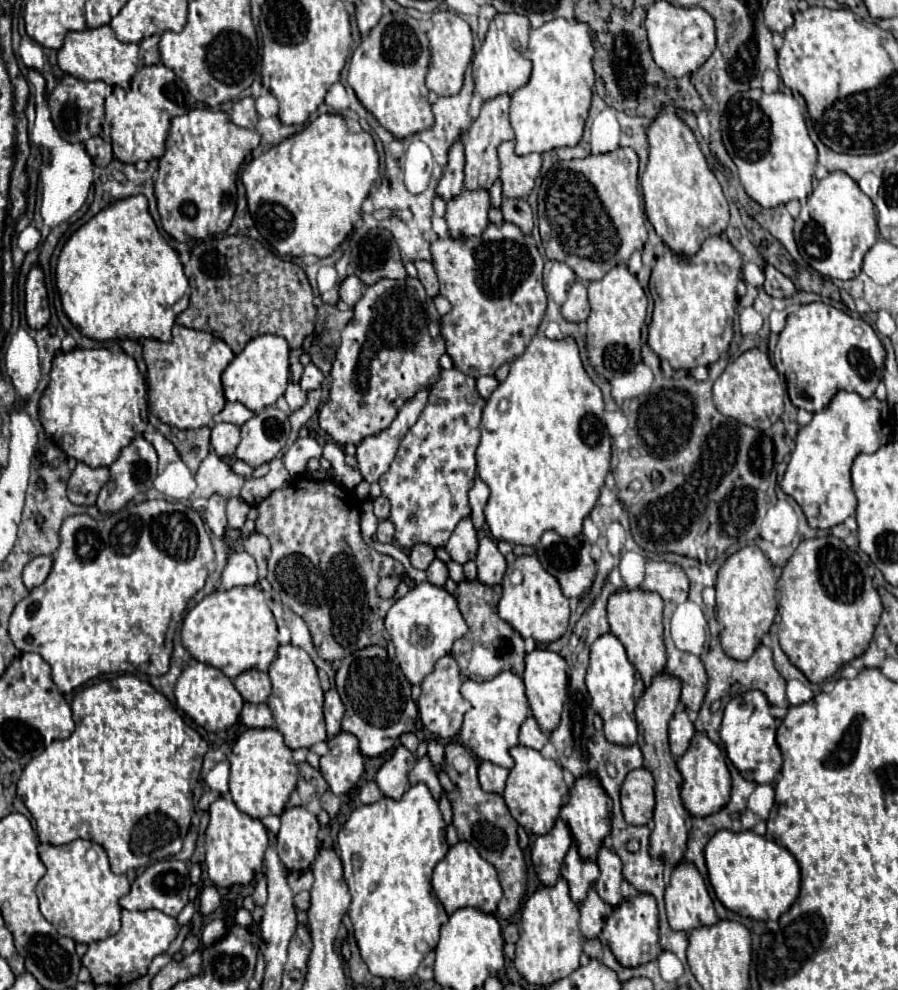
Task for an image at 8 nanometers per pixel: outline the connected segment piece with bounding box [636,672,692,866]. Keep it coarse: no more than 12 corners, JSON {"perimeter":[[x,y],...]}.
{"perimeter":[[660,672],[636,704],[638,746],[654,776],[650,854],[678,864],[690,812],[668,746],[682,680]]}

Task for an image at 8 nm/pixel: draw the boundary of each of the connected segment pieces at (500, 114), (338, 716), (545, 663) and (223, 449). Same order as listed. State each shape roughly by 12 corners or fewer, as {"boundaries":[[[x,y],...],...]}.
{"boundaries":[[[510,94],[482,104],[464,138],[464,188],[490,190],[514,140]],[[336,688],[324,692],[328,738],[340,730],[344,704]],[[538,646],[522,674],[536,722],[552,732],[568,688],[566,660]],[[214,424],[210,444],[222,458],[234,456],[240,426]]]}

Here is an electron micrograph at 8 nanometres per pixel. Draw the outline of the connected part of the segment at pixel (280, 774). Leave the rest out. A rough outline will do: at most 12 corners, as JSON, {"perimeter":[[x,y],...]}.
{"perimeter":[[276,728],[232,746],[230,794],[252,818],[280,814],[298,780]]}

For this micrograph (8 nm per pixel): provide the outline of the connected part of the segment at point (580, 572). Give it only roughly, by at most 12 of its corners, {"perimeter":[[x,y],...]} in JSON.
{"perimeter":[[544,532],[536,548],[562,592],[582,596],[596,564],[584,534]]}

